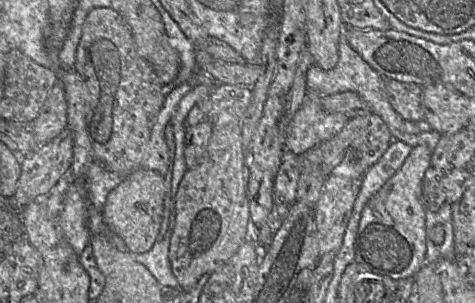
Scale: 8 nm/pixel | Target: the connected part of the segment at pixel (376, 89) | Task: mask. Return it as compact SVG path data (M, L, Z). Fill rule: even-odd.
M341 31L339 37L339 59L337 65L330 70L323 70L314 63L306 73L306 88L309 93L316 93L319 96L330 95L352 91L357 93L372 108L373 113L379 115L389 127L389 130L396 140L397 119L401 116L391 106L385 92L385 78L374 70L347 42L346 36Z

